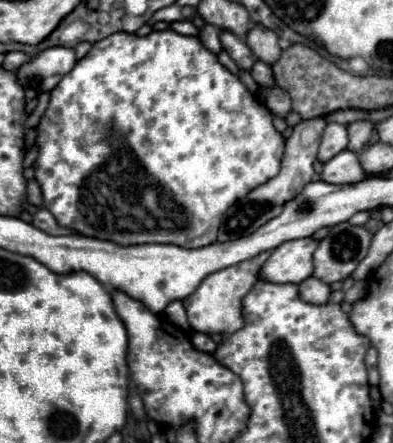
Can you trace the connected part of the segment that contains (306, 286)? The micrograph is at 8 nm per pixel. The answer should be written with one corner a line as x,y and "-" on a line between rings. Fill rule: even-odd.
307,278
299,284
299,298
305,300
305,302
311,302
311,304
325,304
329,300
329,294
331,294
331,288
321,282
321,280
313,280
313,278

